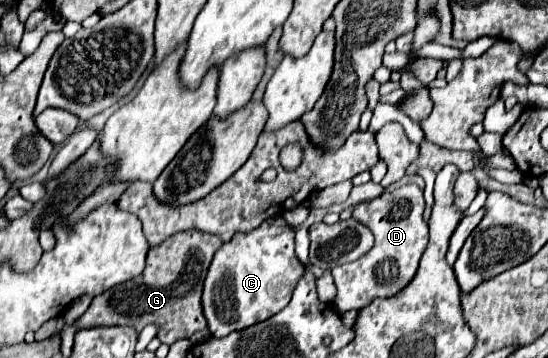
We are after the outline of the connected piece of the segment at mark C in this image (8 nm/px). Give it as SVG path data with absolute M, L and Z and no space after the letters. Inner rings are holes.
M271 217L265 223L261 223L257 229L235 235L229 243L225 243L215 253L205 279L205 287L203 287L203 313L205 313L211 335L225 337L229 331L245 329L253 323L265 321L267 317L279 313L291 301L293 289L297 287L305 271L305 265L295 255L293 237L295 237L295 231L283 217Z

